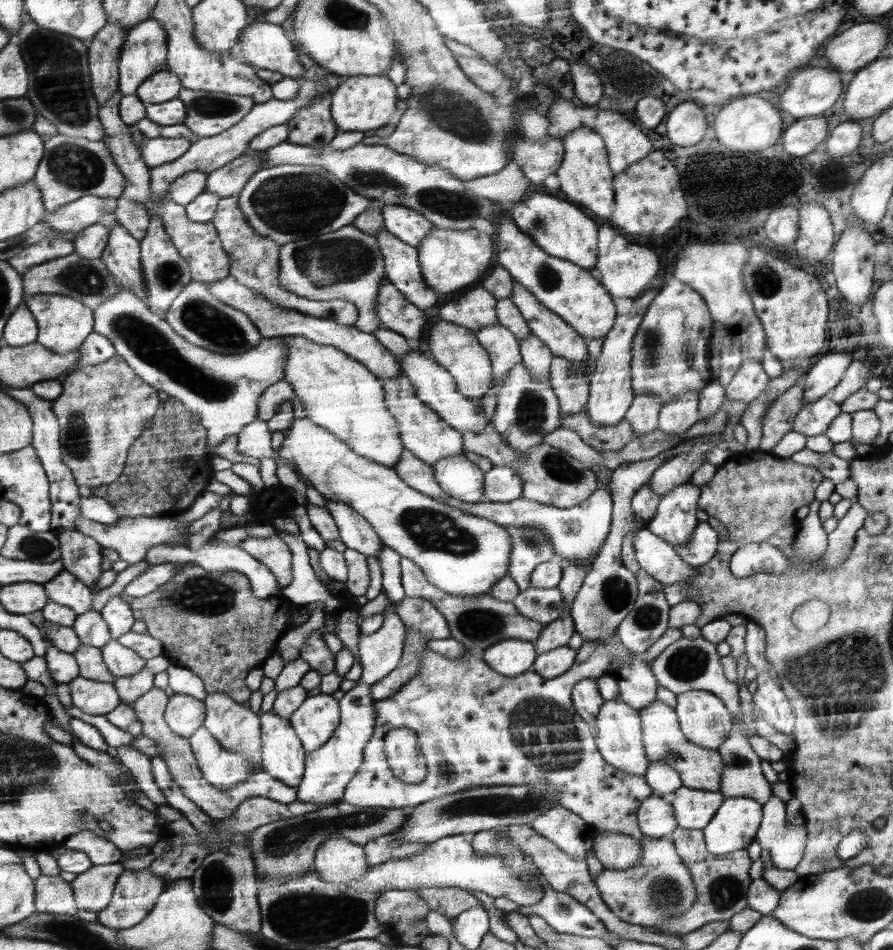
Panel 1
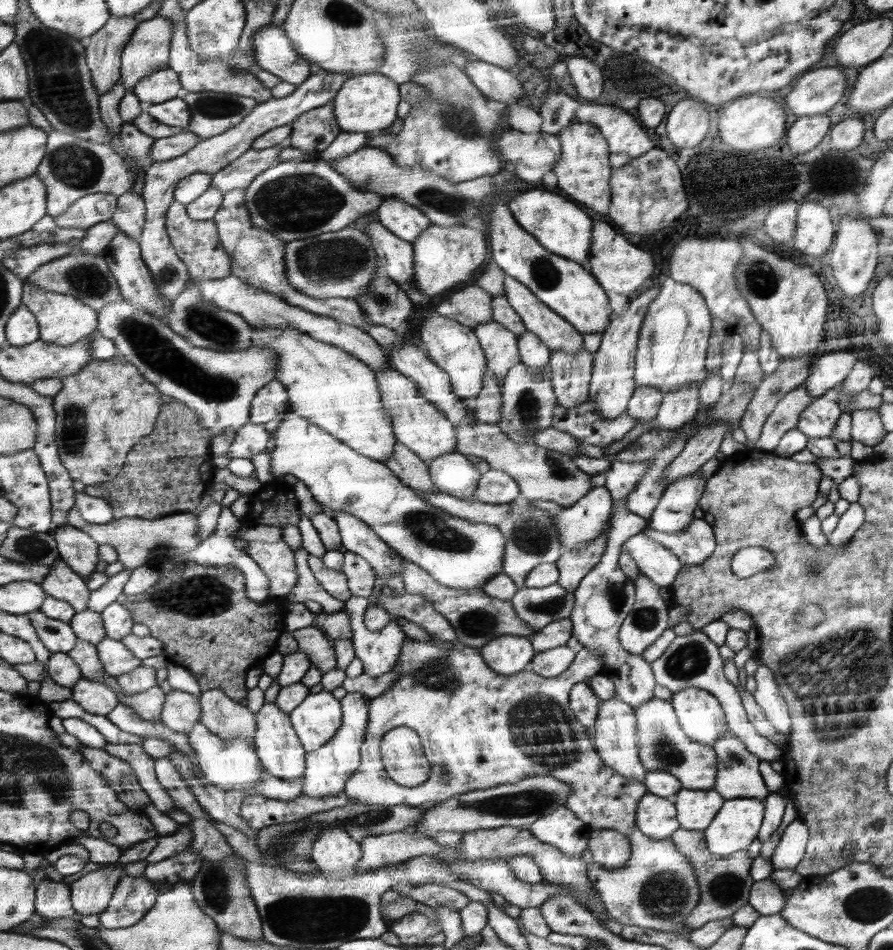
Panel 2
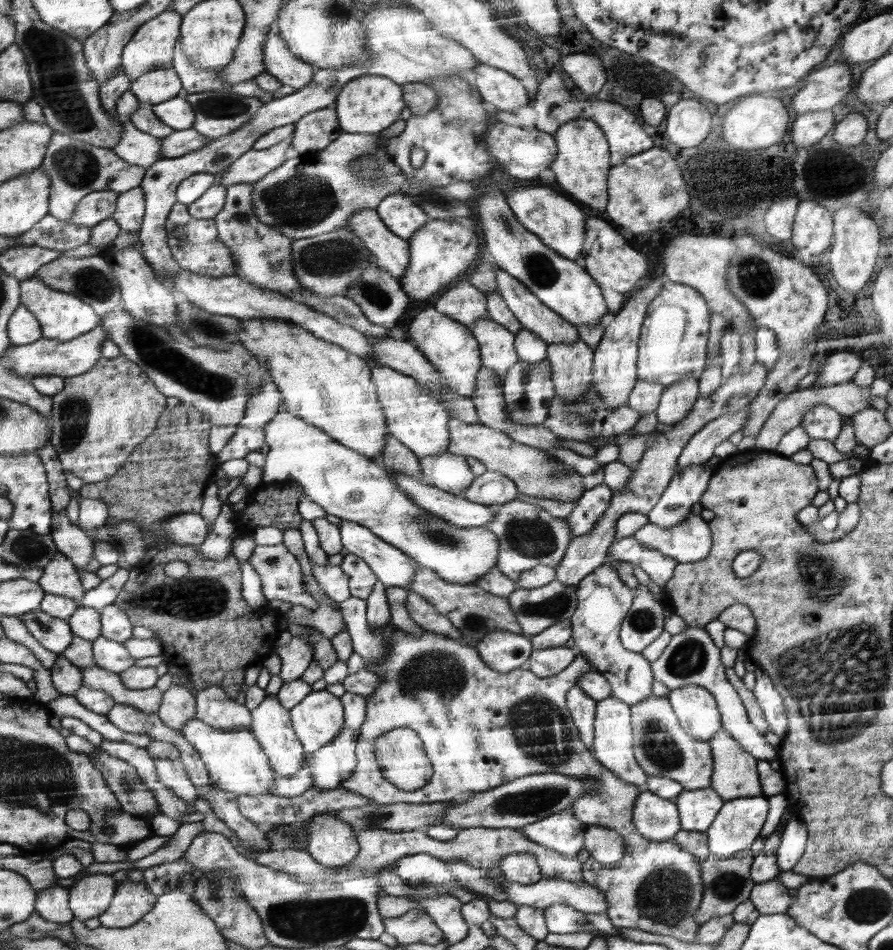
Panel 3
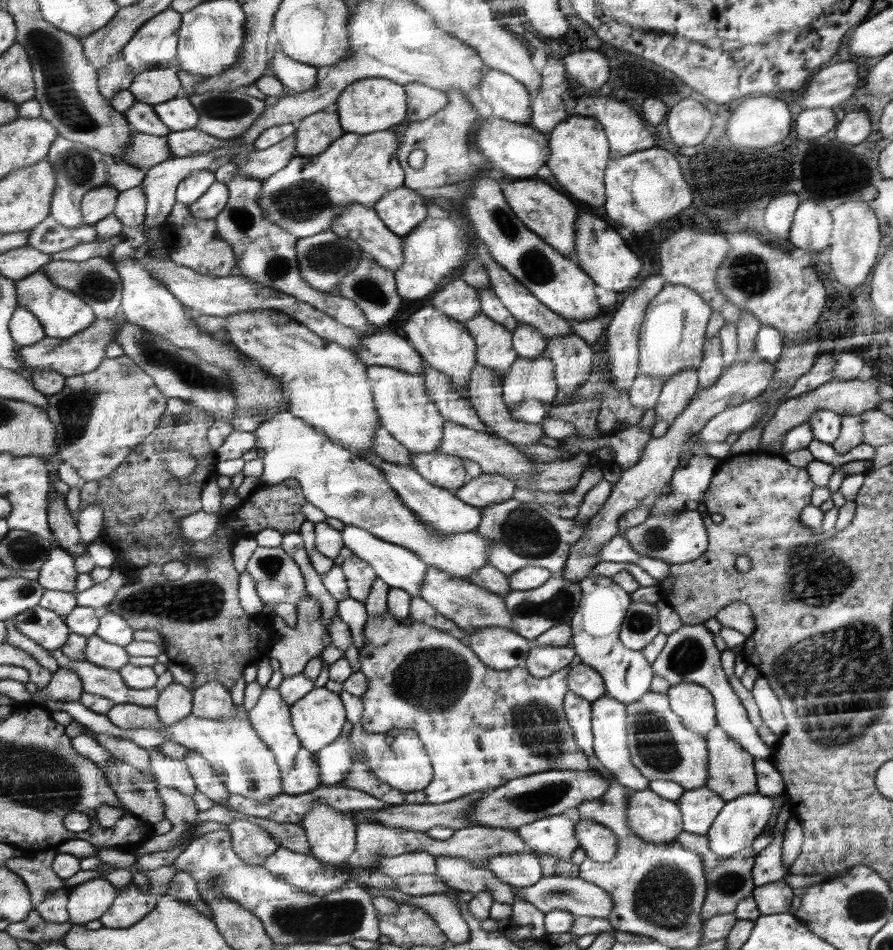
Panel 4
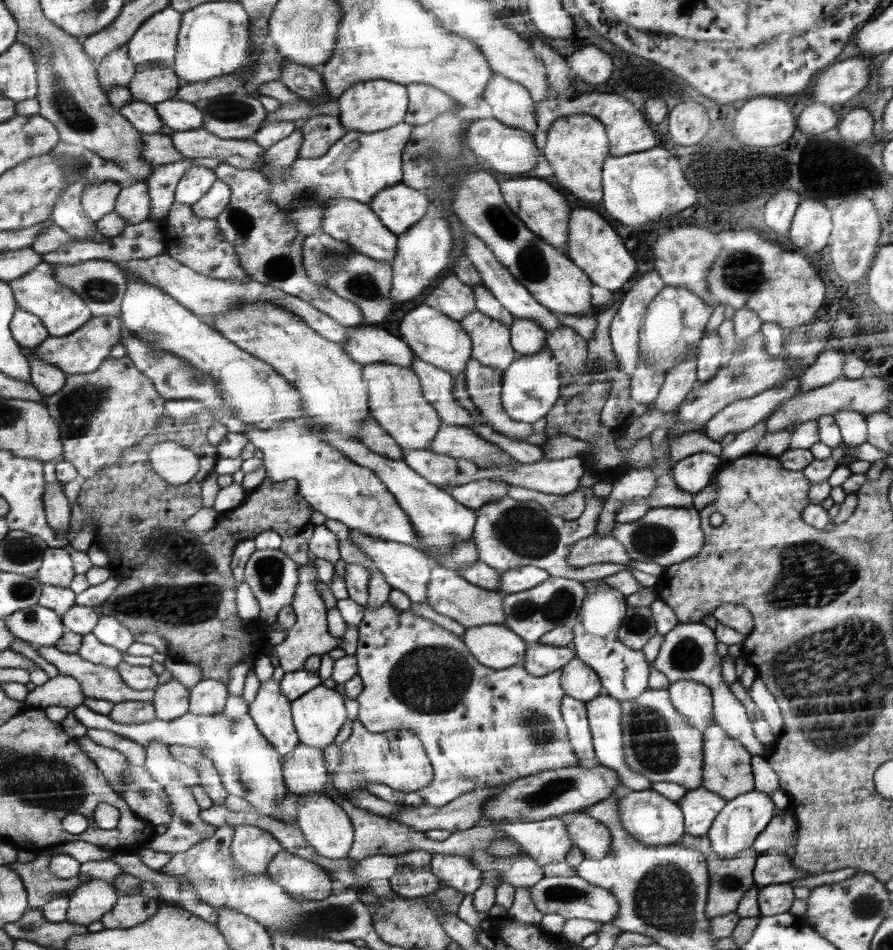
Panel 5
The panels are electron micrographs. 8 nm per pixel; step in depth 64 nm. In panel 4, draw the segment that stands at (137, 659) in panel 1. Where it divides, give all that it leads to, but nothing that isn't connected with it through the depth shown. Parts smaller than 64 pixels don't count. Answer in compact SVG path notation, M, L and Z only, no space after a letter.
M99 634L88 638L86 657L90 662L119 671L128 666L131 660L127 647L107 641Z

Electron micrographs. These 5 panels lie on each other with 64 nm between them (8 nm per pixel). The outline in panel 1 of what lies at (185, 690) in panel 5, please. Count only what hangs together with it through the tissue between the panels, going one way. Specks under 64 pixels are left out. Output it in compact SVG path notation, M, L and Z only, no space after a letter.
M176 693L171 697L166 719L174 732L188 737L194 736L202 726L205 726L208 716L206 701L190 694Z

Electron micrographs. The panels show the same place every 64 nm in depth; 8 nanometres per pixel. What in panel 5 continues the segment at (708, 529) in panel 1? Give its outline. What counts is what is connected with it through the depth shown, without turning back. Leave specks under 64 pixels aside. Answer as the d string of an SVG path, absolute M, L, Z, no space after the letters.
M693 506L651 508L635 522L618 523L611 535L624 545L632 562L654 562L667 567L698 554L704 546L703 534L700 515Z

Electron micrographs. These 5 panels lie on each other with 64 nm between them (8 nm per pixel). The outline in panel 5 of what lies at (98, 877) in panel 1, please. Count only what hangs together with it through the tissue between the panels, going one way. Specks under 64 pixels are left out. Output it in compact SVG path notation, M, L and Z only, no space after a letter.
M91 880L71 897L68 921L88 925L104 920L114 910L122 893L106 880Z

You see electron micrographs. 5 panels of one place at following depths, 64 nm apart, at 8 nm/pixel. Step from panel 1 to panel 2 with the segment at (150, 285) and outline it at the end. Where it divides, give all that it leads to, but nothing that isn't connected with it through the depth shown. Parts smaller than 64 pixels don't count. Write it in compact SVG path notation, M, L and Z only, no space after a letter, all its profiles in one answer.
M315 69L315 72L312 72L308 79L304 79L302 84L297 85L296 90L290 96L286 96L286 98L273 96L266 102L258 103L257 108L254 108L253 112L246 117L246 120L242 121L242 124L218 137L204 139L195 149L180 158L174 158L174 160L168 162L156 162L147 170L146 190L144 190L147 200L147 224L139 241L142 245L146 264L152 272L152 276L154 276L154 280L158 282L158 288L164 294L168 304L181 296L186 289L186 282L193 278L189 266L178 255L178 249L172 242L167 225L168 211L170 211L172 203L176 201L176 189L178 189L180 181L196 173L215 175L224 170L253 148L253 143L266 131L291 123L297 120L302 113L334 100L337 92L350 76L353 76L352 72L340 73Z

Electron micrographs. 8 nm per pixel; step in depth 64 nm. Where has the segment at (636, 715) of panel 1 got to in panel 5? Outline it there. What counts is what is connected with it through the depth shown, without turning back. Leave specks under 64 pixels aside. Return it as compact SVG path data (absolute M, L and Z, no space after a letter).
M600 694L592 700L586 701L586 710L588 710L590 730L592 730L593 735L593 747L599 764L616 770L618 778L621 779L621 784L627 786L630 790L643 791L650 789L653 784L651 780L626 765L624 742L622 742L621 701L612 698L610 695Z

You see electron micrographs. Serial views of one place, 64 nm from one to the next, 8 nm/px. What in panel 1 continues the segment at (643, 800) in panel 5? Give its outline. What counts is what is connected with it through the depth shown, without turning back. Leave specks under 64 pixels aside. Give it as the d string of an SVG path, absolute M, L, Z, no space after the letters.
M657 795L646 798L637 814L637 822L641 832L654 839L670 837L678 828L672 804Z

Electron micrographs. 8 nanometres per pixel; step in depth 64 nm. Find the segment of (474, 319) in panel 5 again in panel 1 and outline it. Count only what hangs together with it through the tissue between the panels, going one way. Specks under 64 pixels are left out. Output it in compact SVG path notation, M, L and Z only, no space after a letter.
M500 324L480 329L476 336L489 352L494 386L502 386L514 368L523 363L517 336Z

